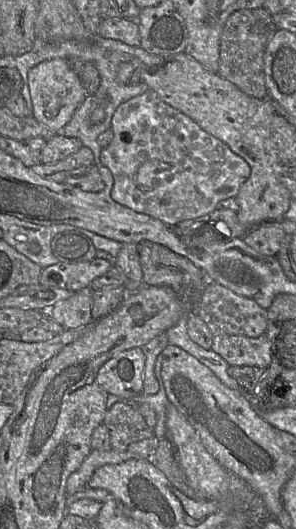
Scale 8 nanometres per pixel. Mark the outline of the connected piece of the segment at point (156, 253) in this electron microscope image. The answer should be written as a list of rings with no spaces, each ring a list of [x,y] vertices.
[[[150,241],[136,244],[143,273],[143,286],[163,286],[172,289],[184,302],[184,315],[197,312],[198,302],[207,282],[204,272],[187,258],[167,247]]]

